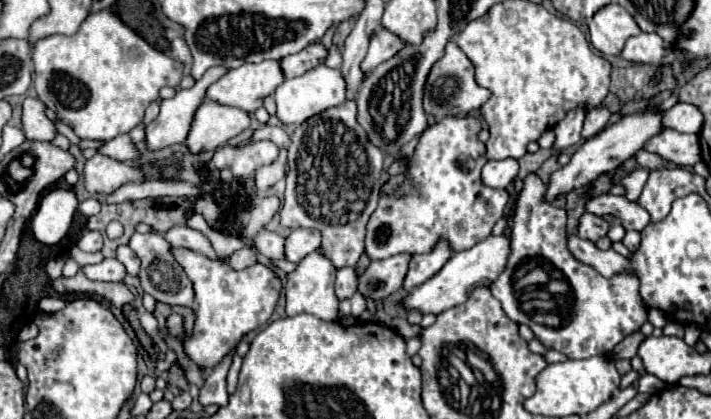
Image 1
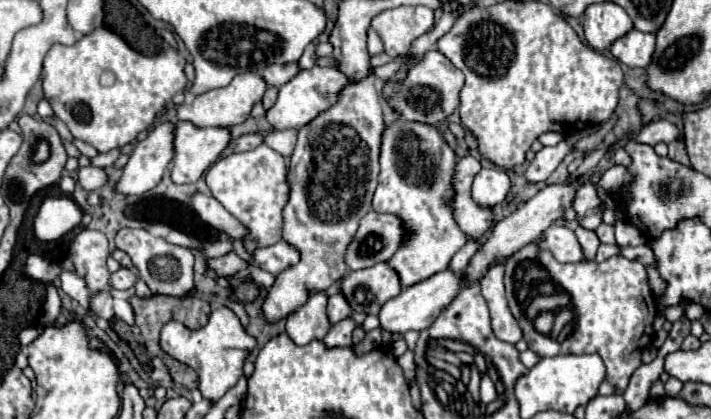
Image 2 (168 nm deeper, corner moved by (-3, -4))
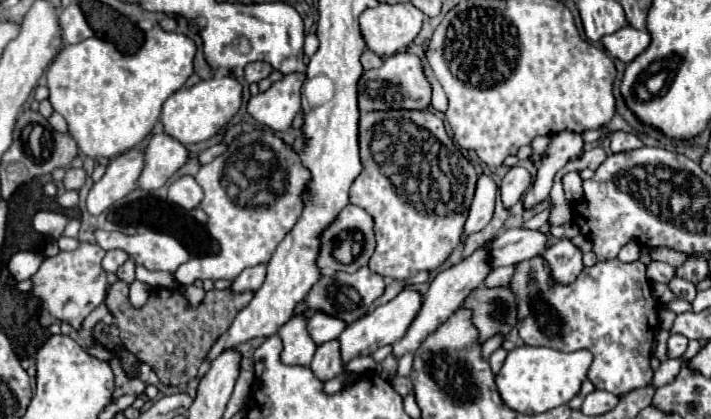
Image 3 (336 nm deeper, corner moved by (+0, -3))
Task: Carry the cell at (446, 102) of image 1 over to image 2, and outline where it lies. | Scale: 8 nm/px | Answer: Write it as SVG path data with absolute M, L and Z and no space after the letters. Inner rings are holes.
M432 48L422 56L422 62L414 66L408 72L408 78L402 82L388 82L382 86L382 98L406 120L410 122L422 122L436 126L444 120L448 120L454 112L456 106L460 106L460 90L464 86L464 74L440 54L440 50Z

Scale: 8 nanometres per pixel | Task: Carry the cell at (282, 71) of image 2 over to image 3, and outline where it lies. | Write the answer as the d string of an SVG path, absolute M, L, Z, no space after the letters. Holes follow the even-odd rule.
M249 63L249 65L245 65L245 81L247 83L259 83L271 71L273 71L273 67L269 63Z

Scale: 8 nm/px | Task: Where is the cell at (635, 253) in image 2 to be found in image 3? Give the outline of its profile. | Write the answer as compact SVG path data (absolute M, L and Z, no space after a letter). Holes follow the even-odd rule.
M653 261L647 267L647 277L651 283L669 283L675 277L675 267L661 261Z

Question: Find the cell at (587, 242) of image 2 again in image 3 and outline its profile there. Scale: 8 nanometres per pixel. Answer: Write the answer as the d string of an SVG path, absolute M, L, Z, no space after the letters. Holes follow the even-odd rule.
M559 239L557 243L553 243L543 257L549 263L553 281L561 285L573 283L583 269L583 253L569 239Z

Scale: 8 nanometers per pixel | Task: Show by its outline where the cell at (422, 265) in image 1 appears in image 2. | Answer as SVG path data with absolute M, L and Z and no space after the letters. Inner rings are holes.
M396 120L386 126L384 136L382 136L382 148L380 148L380 176L378 176L378 188L374 192L372 208L376 212L394 212L404 220L404 226L410 230L410 234L404 238L402 248L390 258L390 266L398 272L400 282L404 288L414 286L416 282L422 282L424 278L430 278L436 272L442 272L448 268L452 256L466 244L464 232L456 226L452 212L448 208L448 200L452 198L452 188L450 188L450 176L456 164L456 154L454 150L442 140L440 132L436 126L428 124L418 124L418 122L406 122L406 120Z

